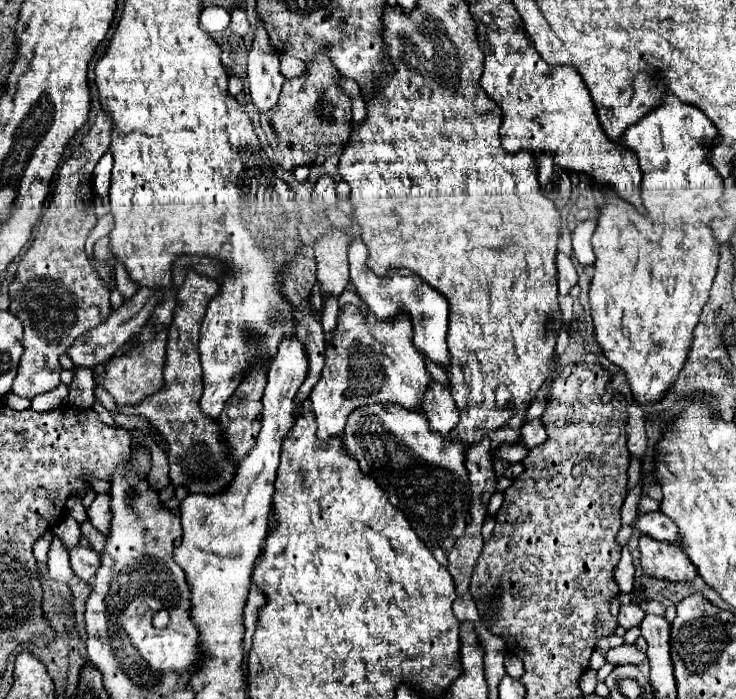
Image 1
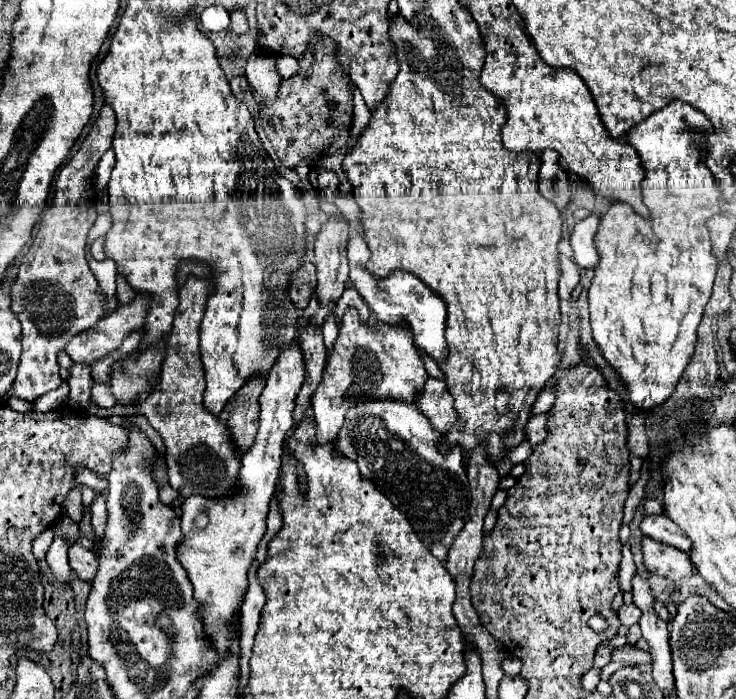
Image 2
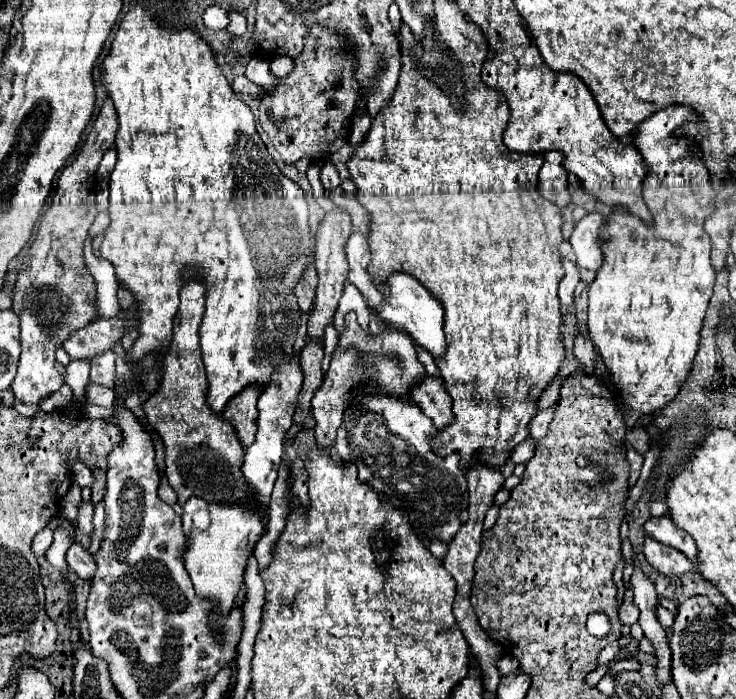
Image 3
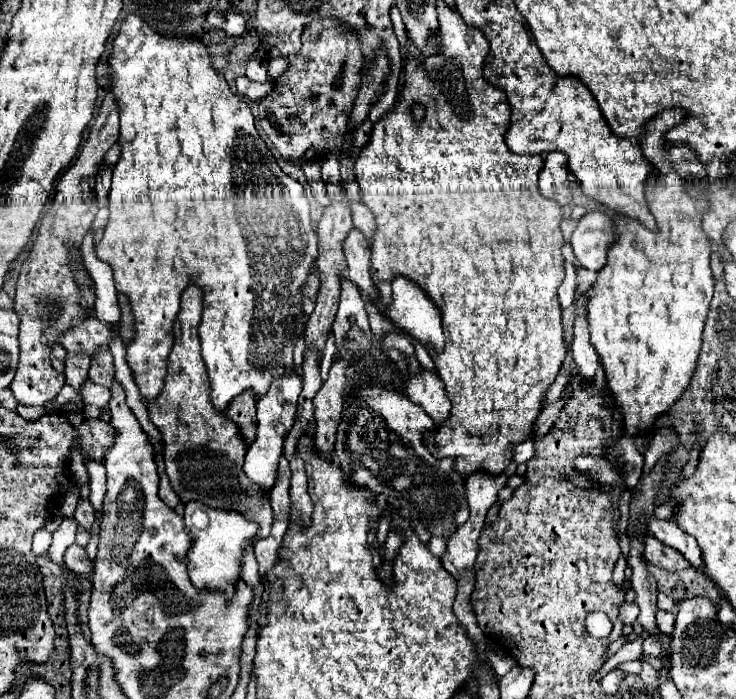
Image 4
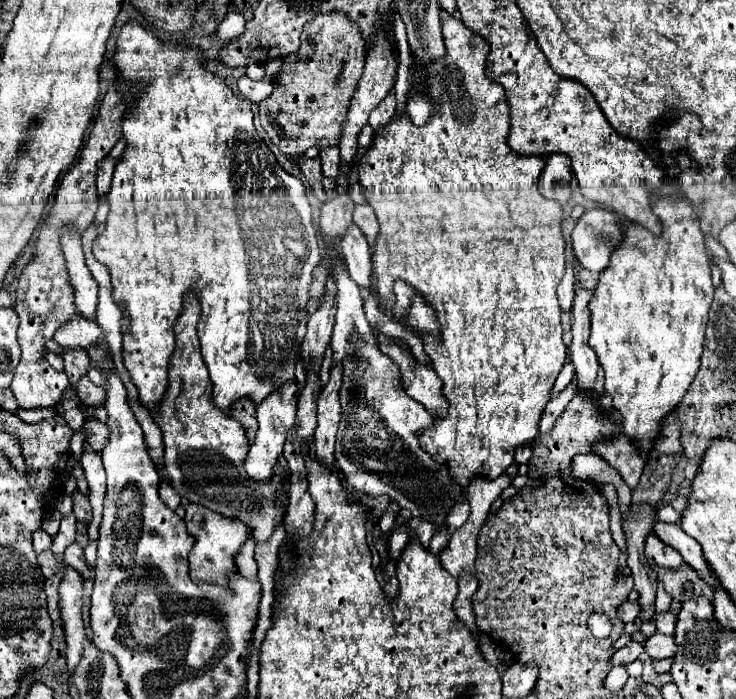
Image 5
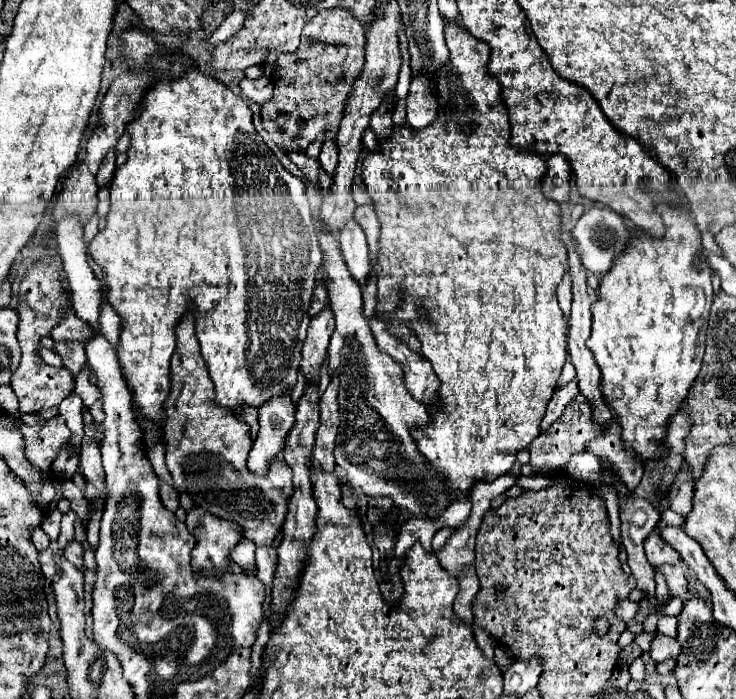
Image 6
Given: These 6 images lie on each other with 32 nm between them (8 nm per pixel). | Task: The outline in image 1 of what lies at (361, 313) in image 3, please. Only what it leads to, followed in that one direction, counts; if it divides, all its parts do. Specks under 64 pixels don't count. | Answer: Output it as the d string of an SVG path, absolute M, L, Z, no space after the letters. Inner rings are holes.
M354 290L342 292L342 294L340 294L340 298L338 298L338 302L340 302L340 306L344 306L344 304L356 304L356 306L360 306L360 308L362 308L362 312L364 312L364 314L368 314L368 310L364 308L364 304L360 302L360 298L356 296L356 292L354 292Z

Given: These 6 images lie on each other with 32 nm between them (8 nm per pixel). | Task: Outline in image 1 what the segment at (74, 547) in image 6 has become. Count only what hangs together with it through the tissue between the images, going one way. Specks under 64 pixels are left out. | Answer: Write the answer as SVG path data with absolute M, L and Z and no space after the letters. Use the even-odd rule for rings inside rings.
M76 546L74 550L70 550L70 564L74 574L90 584L96 576L96 568L100 566L100 556L92 548Z

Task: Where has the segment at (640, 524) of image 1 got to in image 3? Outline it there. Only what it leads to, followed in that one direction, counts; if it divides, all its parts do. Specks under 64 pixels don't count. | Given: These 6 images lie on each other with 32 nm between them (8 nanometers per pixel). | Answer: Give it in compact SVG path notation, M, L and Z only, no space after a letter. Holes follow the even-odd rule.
M652 516L652 518L648 518L646 524L644 524L644 532L654 540L684 552L694 562L694 556L696 556L694 540L684 530L680 530L668 516L660 516L660 518Z

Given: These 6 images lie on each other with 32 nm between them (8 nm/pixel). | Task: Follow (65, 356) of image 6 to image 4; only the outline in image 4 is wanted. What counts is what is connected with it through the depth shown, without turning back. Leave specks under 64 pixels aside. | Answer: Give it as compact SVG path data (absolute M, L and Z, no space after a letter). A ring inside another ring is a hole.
M70 356L66 360L66 384L70 384L78 394L88 380L88 370L90 370L90 356Z

